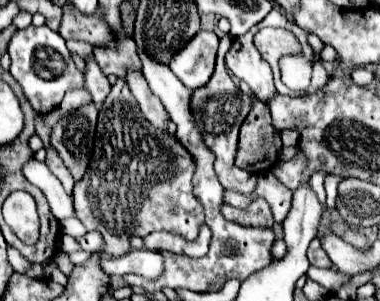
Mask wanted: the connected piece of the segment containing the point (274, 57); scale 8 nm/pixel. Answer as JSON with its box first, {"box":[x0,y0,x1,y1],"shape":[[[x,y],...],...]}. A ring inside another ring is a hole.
{"box":[254,28,300,94],"shape":[[[262,28],[256,36],[254,36],[254,44],[260,50],[260,54],[270,62],[272,66],[274,84],[277,92],[280,94],[298,94],[288,90],[288,86],[282,82],[279,68],[280,56],[286,54],[294,54],[300,52],[300,44],[294,38],[292,32],[288,30],[278,30],[278,28]]]}

